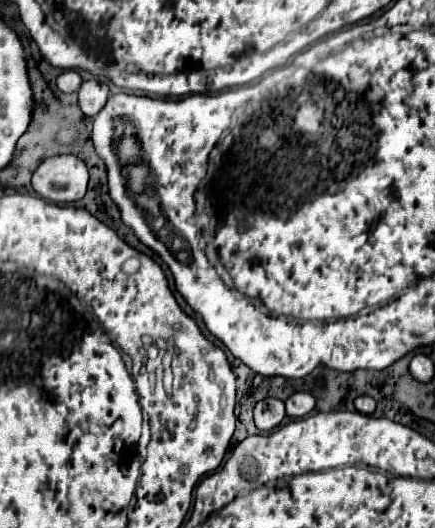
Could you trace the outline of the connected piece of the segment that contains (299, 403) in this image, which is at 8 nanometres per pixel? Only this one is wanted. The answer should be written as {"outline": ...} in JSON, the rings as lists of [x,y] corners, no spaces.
{"outline":[[[296,392],[286,400],[286,414],[290,418],[302,418],[316,406],[316,398],[310,392]]]}

